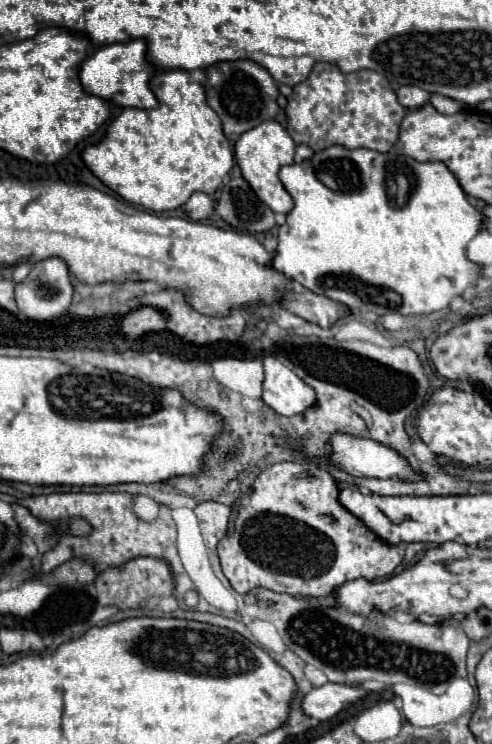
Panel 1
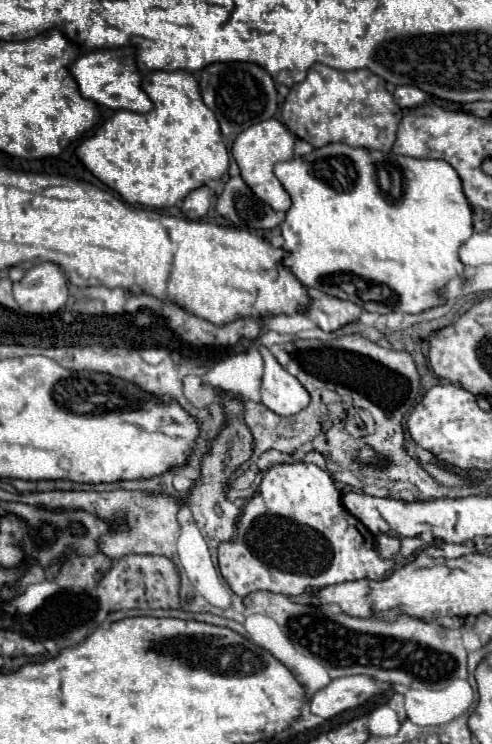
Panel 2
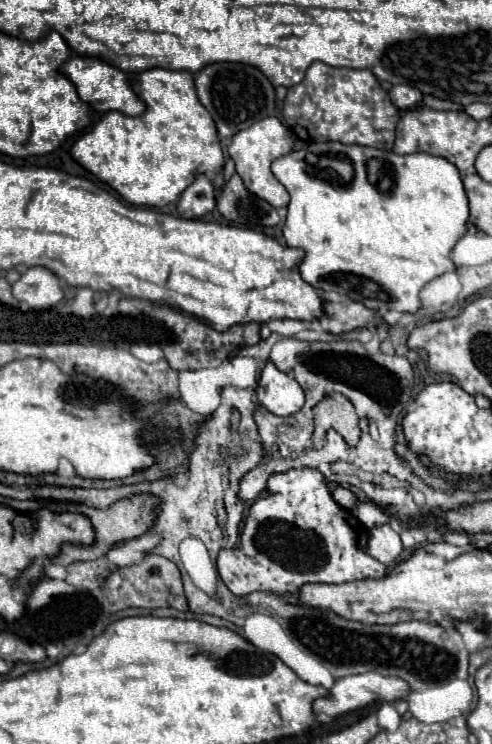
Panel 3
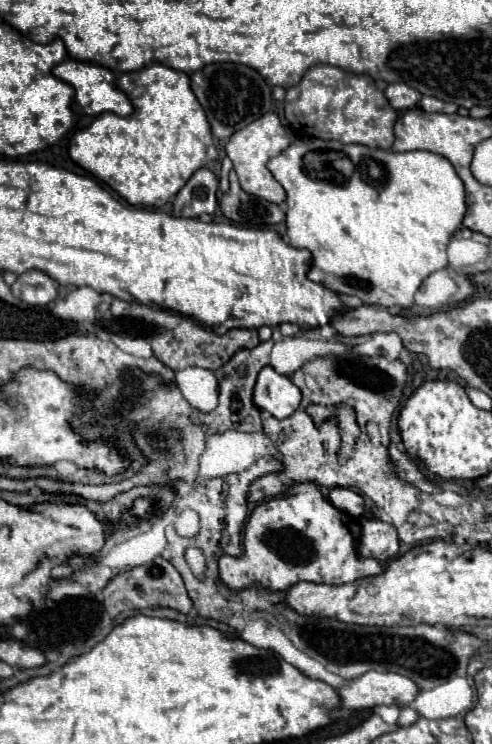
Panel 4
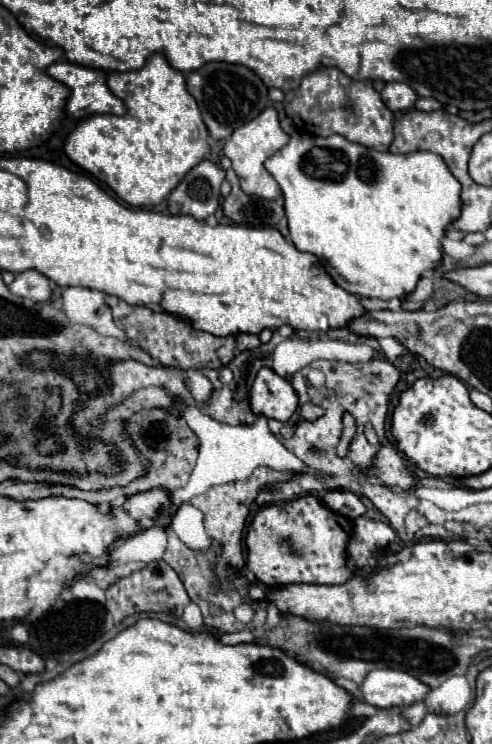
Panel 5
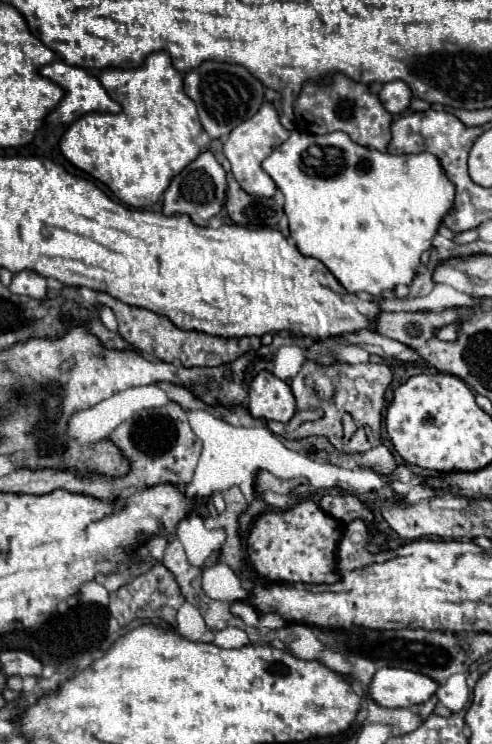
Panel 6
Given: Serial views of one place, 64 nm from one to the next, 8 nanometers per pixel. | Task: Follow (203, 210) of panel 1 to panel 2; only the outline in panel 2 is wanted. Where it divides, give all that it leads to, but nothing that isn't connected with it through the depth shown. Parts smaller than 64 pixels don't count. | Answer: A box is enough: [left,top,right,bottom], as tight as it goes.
[182,186,212,220]

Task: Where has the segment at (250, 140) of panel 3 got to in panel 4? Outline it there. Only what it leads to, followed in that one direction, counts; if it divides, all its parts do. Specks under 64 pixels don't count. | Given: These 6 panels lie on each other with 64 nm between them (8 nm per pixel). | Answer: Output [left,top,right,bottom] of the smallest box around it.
[226,112,290,204]

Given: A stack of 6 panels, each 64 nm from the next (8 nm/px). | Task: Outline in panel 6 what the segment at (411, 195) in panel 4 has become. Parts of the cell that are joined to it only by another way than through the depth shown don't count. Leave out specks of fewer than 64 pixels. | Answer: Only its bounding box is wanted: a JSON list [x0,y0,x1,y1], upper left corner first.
[262,132,454,296]

